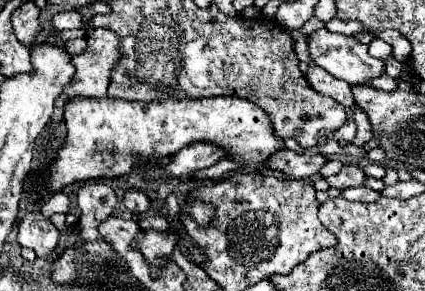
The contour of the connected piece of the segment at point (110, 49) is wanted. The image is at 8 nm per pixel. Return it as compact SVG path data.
M98 28L98 30L94 30L88 36L88 48L86 48L86 52L72 58L72 66L76 68L76 72L72 76L72 82L62 90L60 98L54 104L54 114L52 114L50 124L48 124L48 134L54 130L54 126L58 126L64 120L64 106L70 100L74 100L74 98L90 98L90 96L92 98L106 96L106 88L110 84L110 72L112 72L112 66L114 66L114 62L118 58L120 58L120 52L118 52L118 36L112 30Z

